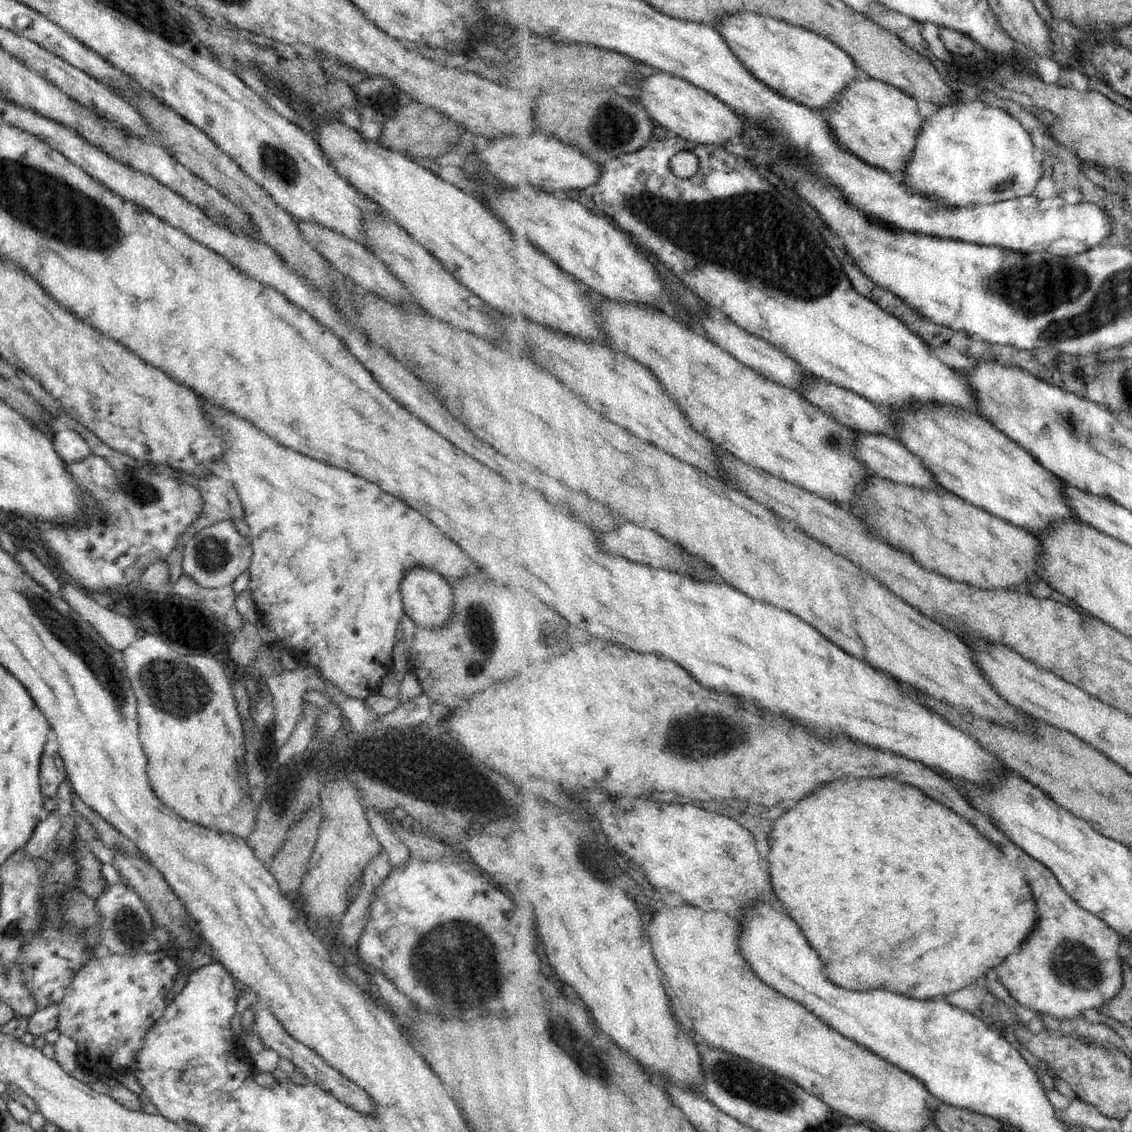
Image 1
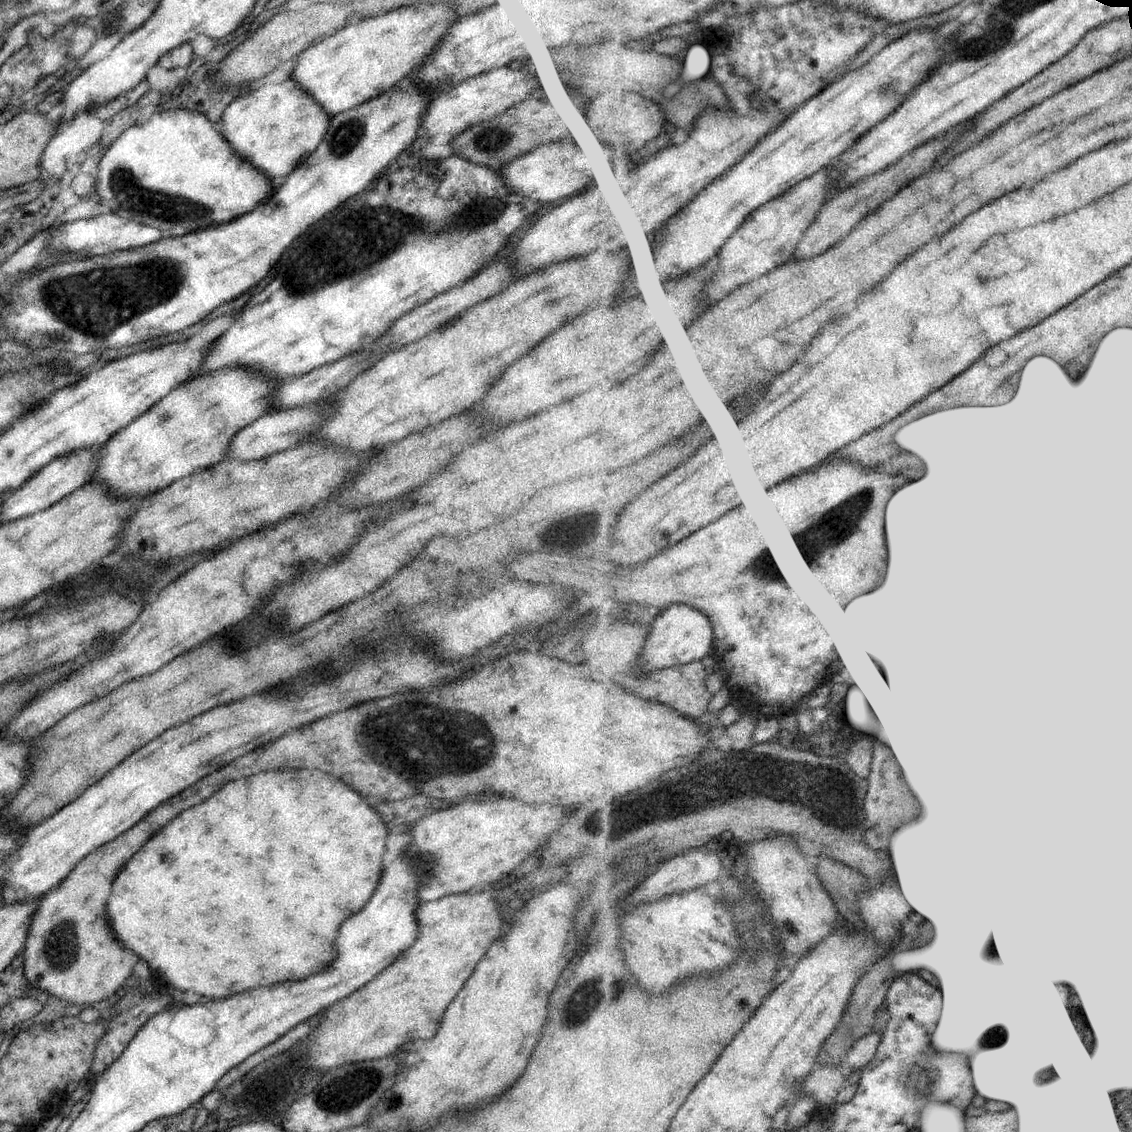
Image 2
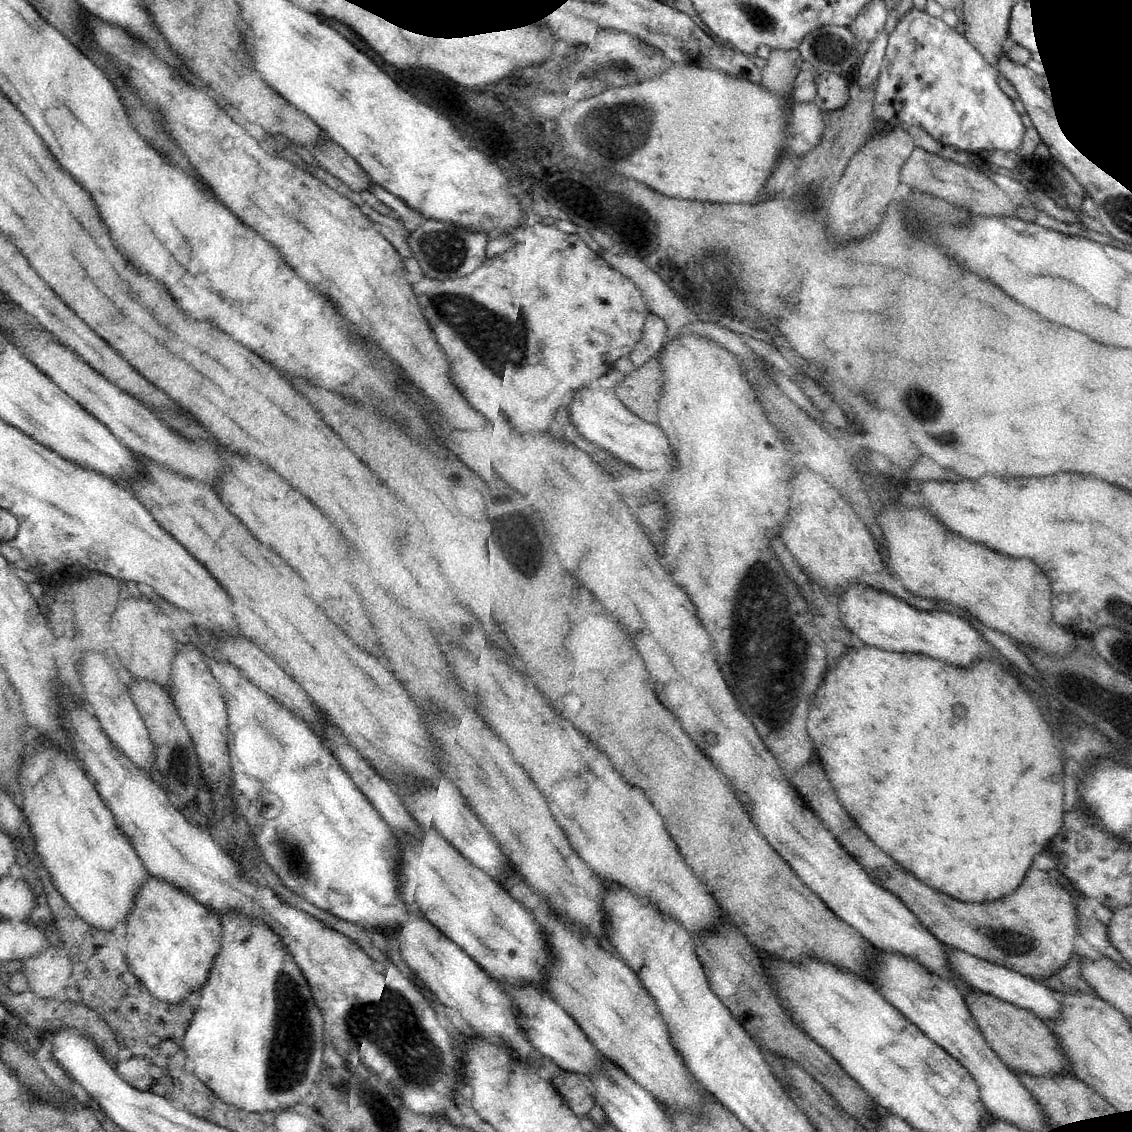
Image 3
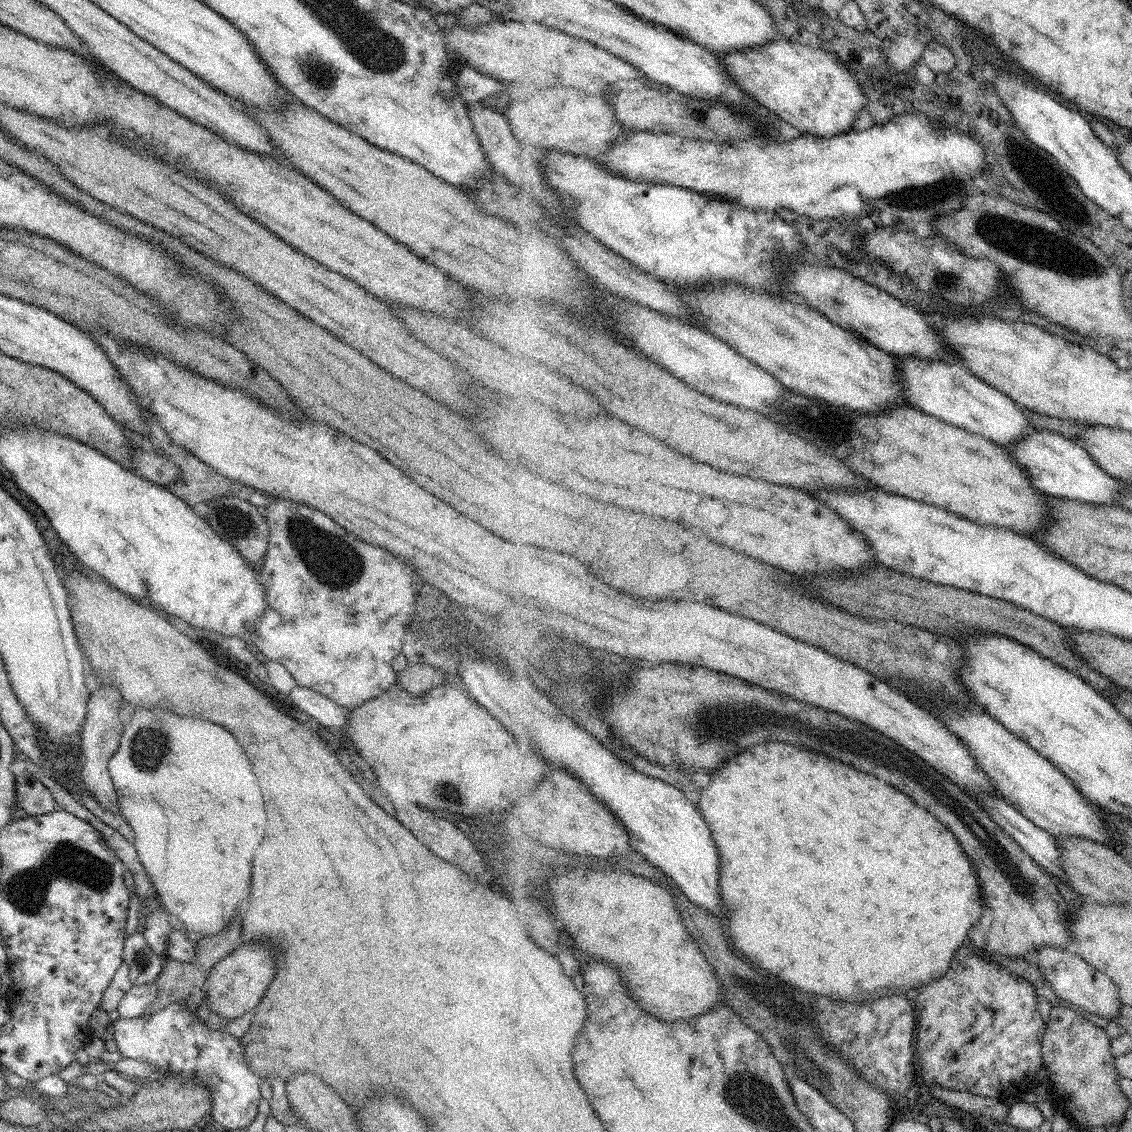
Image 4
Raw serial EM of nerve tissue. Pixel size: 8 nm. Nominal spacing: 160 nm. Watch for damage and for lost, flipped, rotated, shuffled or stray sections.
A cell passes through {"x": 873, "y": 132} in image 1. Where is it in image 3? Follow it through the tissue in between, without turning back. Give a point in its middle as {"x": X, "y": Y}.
{"x": 172, "y": 942}

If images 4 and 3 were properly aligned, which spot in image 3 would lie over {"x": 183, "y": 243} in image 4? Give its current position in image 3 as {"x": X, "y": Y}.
{"x": 165, "y": 286}

